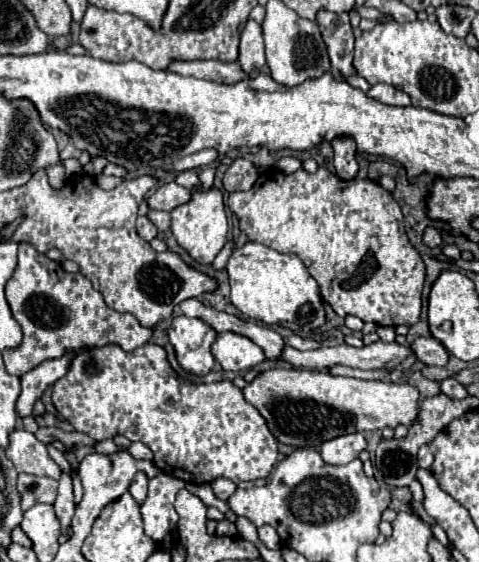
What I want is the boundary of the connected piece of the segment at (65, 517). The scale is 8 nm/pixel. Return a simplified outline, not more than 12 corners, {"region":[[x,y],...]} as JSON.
{"region":[[70,475],[60,477],[56,515],[66,533],[74,515],[74,493]]}

